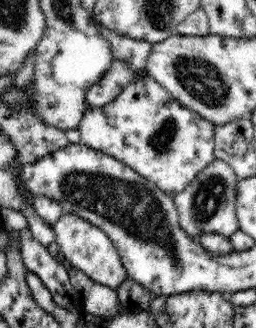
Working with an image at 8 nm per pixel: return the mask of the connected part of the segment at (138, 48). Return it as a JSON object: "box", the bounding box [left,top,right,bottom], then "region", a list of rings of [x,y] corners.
{"box":[100,24,152,73],"region":[[[102,24],[100,30],[101,35],[109,40],[115,60],[126,61],[126,64],[136,73],[143,71],[152,50],[152,43],[119,35]]]}

